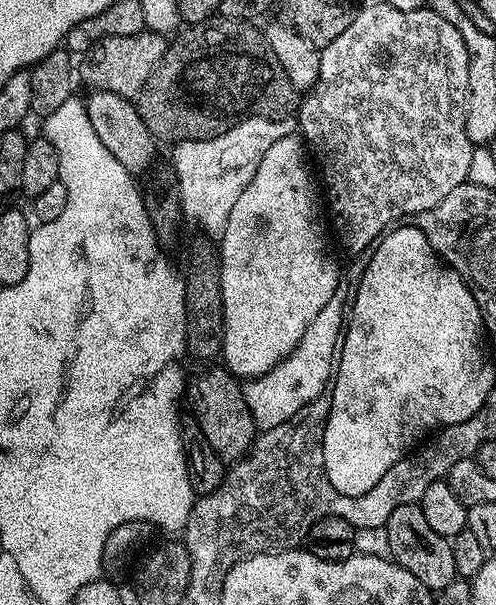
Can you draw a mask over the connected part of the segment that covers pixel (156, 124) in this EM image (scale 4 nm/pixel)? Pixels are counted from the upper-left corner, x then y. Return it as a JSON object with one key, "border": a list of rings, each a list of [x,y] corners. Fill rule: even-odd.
{"border":[[[234,16],[207,18],[205,22],[195,22],[187,25],[185,29],[186,31],[175,42],[171,41],[167,45],[166,54],[160,60],[160,64],[152,72],[152,76],[148,76],[148,84],[144,84],[142,91],[136,95],[136,105],[140,116],[144,120],[144,124],[148,124],[155,139],[159,140],[164,134],[166,134],[166,138],[206,138],[206,134],[218,134],[220,130],[227,130],[226,126],[230,126],[230,122],[234,122],[234,118],[242,118],[242,114],[264,118],[288,118],[297,115],[300,91],[293,86],[291,80],[288,80],[283,65],[276,58],[276,53],[272,52],[272,48],[266,41],[265,33],[261,29],[257,30],[254,24],[246,20],[239,20]]]}

